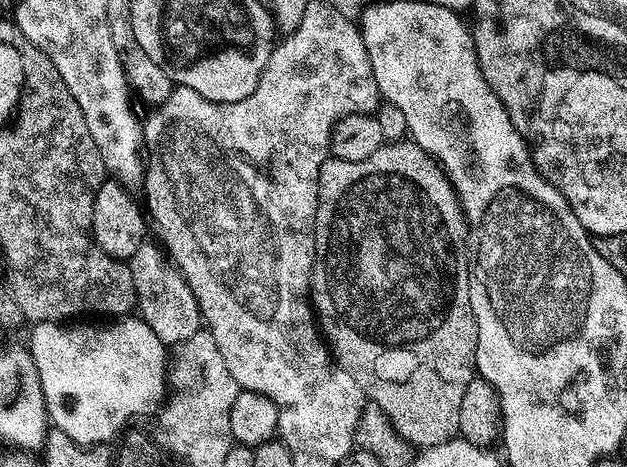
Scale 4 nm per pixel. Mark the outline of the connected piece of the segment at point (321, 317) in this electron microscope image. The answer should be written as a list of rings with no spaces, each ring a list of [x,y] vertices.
[[[412,140],[381,146],[375,156],[367,160],[348,162],[330,157],[323,164],[317,181],[317,231],[315,232],[315,260],[311,271],[311,305],[319,329],[333,355],[333,360],[359,384],[368,401],[379,404],[393,426],[396,437],[413,448],[438,446],[450,442],[459,434],[459,407],[467,384],[475,377],[477,365],[477,325],[469,303],[470,255],[467,253],[467,223],[461,202],[453,191],[449,178],[436,158]]]

